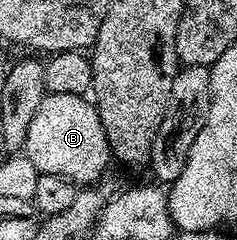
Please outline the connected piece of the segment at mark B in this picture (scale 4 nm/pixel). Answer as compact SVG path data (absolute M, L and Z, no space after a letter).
M74 93L45 94L30 117L22 154L34 161L34 169L40 174L64 176L76 185L92 185L100 181L108 167L108 159L110 163L113 158L95 102Z

